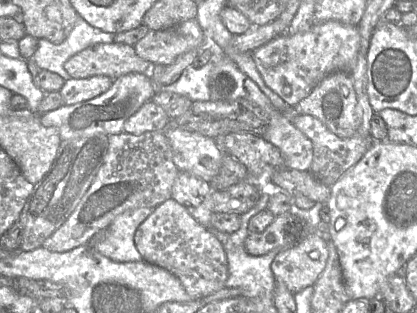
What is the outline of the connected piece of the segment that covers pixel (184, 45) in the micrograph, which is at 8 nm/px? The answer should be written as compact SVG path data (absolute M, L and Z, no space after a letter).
M190 19L173 27L150 30L133 45L136 54L155 65L169 65L181 54L198 49L205 34L198 21Z

